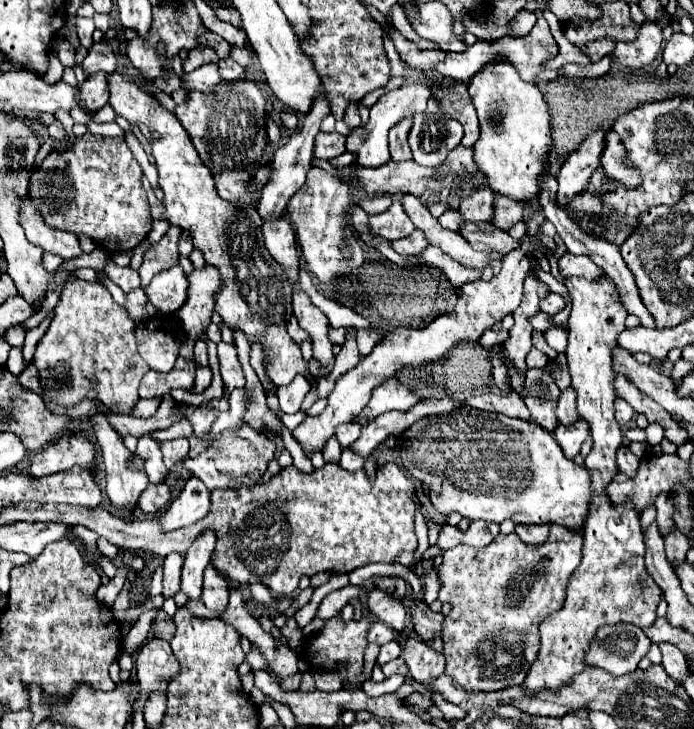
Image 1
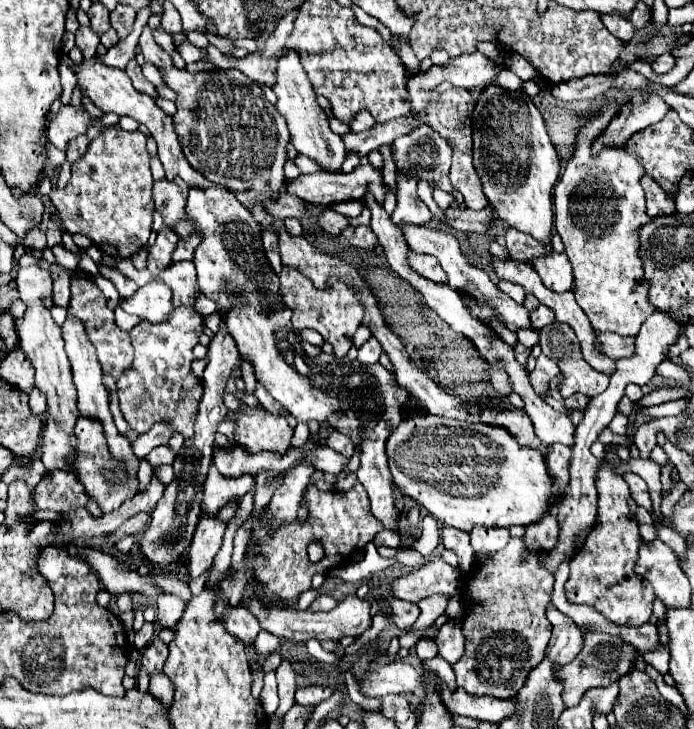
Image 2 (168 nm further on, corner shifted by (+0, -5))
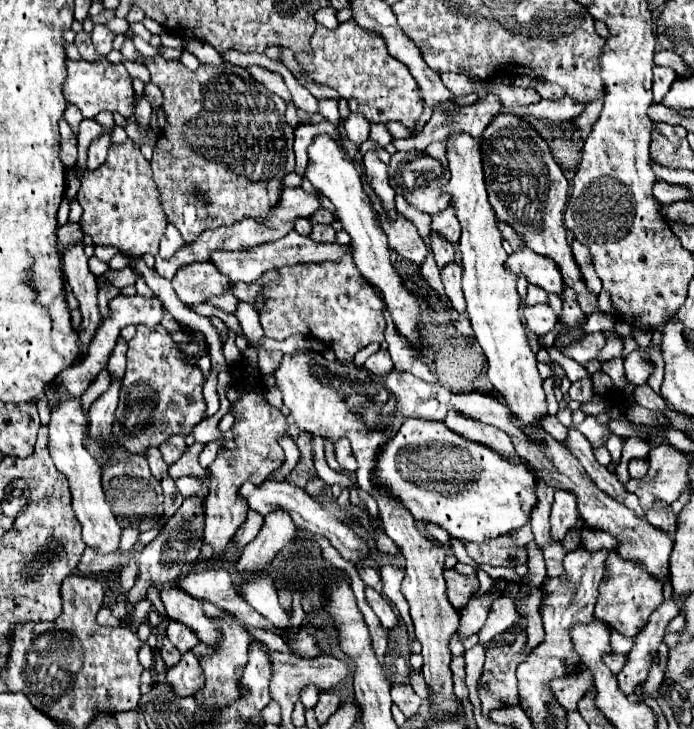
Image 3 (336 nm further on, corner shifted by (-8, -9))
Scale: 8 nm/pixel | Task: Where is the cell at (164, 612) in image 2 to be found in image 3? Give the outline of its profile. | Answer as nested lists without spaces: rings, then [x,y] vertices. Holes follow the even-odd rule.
[[[171,620],[169,626],[167,626],[167,638],[175,644],[175,648],[181,654],[193,650],[199,644],[199,638],[195,636],[195,632],[191,628],[187,628],[185,624],[179,624],[175,620]]]

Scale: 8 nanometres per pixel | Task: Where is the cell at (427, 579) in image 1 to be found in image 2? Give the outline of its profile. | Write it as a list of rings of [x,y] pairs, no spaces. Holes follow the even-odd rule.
[[[441,558],[429,560],[419,570],[399,576],[389,584],[389,592],[397,598],[419,602],[433,594],[455,596],[461,590],[461,574],[457,568],[445,564]]]

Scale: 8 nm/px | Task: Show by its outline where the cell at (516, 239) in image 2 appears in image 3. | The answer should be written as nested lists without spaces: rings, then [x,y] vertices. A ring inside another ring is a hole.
[[[497,220],[497,224],[499,224],[499,232],[501,232],[503,238],[513,246],[513,250],[517,250],[519,246],[523,246],[523,240],[519,238],[519,234],[517,234],[509,224],[505,224],[505,222],[501,222],[501,220]]]

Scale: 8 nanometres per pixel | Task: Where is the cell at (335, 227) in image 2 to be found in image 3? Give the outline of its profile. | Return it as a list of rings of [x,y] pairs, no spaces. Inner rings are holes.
[[[317,224],[317,226],[313,226],[311,238],[319,240],[319,242],[335,242],[335,230],[333,230],[331,226],[325,226],[325,224]]]

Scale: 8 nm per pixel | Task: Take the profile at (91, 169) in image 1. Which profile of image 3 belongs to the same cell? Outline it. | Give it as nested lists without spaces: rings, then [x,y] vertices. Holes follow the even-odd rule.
[[[131,138],[123,144],[113,144],[103,166],[93,172],[83,172],[77,200],[83,208],[79,224],[83,232],[93,238],[93,244],[113,246],[129,258],[139,258],[145,254],[157,256],[157,244],[167,226],[167,218],[159,206],[151,166]]]

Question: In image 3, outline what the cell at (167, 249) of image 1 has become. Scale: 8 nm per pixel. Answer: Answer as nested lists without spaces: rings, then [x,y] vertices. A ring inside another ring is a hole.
[[[167,224],[165,232],[163,232],[163,238],[159,242],[159,256],[161,258],[167,258],[167,256],[173,256],[179,248],[183,248],[185,242],[179,234],[179,230],[173,226],[173,224]]]

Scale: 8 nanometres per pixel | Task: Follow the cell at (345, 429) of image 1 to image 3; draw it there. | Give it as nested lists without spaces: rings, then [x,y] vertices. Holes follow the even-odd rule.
[[[337,440],[335,442],[335,458],[341,464],[341,468],[355,472],[357,470],[357,462],[355,456],[351,452],[351,444],[347,444],[347,440]]]

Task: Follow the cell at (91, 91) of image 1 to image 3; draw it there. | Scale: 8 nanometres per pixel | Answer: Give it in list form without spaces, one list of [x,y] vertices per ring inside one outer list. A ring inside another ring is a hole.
[[[59,120],[59,130],[61,130],[59,160],[63,162],[65,168],[71,168],[77,162],[77,138],[65,120]]]

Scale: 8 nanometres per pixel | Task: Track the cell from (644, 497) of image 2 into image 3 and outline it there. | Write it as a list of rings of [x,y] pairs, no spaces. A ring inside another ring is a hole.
[[[653,508],[645,514],[647,522],[663,532],[667,532],[667,536],[671,536],[671,540],[675,538],[675,514],[671,512],[671,508]]]

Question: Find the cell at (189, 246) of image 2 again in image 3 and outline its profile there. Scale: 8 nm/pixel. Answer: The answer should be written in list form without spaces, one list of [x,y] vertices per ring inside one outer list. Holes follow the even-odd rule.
[[[283,188],[281,192],[281,198],[279,198],[279,204],[275,204],[275,208],[271,208],[271,212],[267,212],[267,216],[263,218],[263,222],[257,222],[255,218],[243,218],[241,222],[235,222],[231,226],[219,226],[219,228],[209,228],[205,230],[195,242],[191,244],[185,244],[179,252],[175,252],[175,256],[163,260],[159,256],[155,256],[155,270],[171,280],[175,276],[175,272],[181,268],[181,266],[187,266],[187,264],[193,264],[193,262],[203,262],[207,260],[207,254],[213,252],[213,250],[241,250],[241,248],[249,248],[249,246],[259,246],[259,244],[267,244],[267,242],[275,242],[283,236],[287,236],[287,232],[293,230],[293,222],[295,218],[307,218],[311,216],[313,212],[319,210],[319,194],[307,194],[303,192],[301,188]]]

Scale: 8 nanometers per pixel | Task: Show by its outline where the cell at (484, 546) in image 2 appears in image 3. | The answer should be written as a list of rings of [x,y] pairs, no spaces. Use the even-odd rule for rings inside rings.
[[[525,524],[523,528],[519,528],[517,532],[513,532],[513,536],[511,536],[515,542],[517,542],[517,546],[521,546],[521,544],[529,544],[531,540],[533,540],[533,532],[531,532],[531,526],[529,524]]]

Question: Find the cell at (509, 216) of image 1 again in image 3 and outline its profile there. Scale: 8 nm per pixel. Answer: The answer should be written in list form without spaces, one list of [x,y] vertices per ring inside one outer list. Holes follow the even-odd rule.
[[[447,208],[445,212],[431,216],[431,232],[439,234],[451,244],[457,244],[459,242],[459,220],[455,220],[455,210]]]

